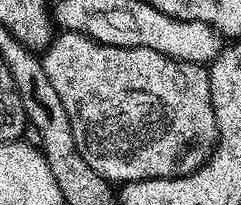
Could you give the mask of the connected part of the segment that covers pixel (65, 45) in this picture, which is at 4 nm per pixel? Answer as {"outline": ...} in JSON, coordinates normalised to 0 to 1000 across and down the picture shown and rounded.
{"outline":[[[257,151],[191,234],[170,298],[199,395],[216,395],[249,493],[266,493],[266,532],[282,532],[307,722],[461,898],[585,873],[743,873],[846,810],[905,693],[871,356],[834,307],[730,298],[680,259],[647,259],[647,239],[432,220],[295,151]]]}

